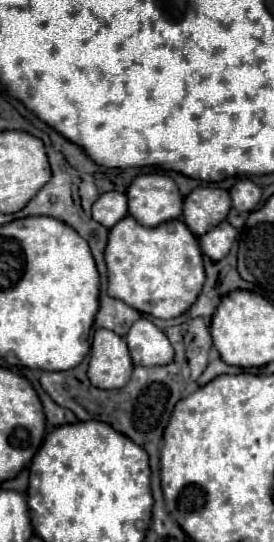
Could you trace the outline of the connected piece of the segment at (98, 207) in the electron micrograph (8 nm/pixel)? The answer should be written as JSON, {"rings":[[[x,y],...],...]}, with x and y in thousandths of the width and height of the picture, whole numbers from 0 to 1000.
{"rings":[[[380,354],[336,380],[336,402],[387,421],[409,421],[467,391],[460,362],[445,354]]]}

